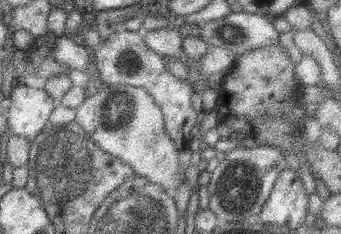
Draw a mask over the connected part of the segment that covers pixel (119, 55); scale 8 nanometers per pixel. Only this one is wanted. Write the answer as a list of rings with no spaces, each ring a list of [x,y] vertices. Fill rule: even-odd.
[[[121,28],[97,44],[94,50],[96,66],[93,69],[100,73],[100,79],[109,86],[120,83],[146,90],[163,113],[165,131],[179,151],[186,149],[192,139],[190,131],[198,124],[198,112],[192,106],[194,88],[170,73],[163,57],[145,44],[142,32]]]

